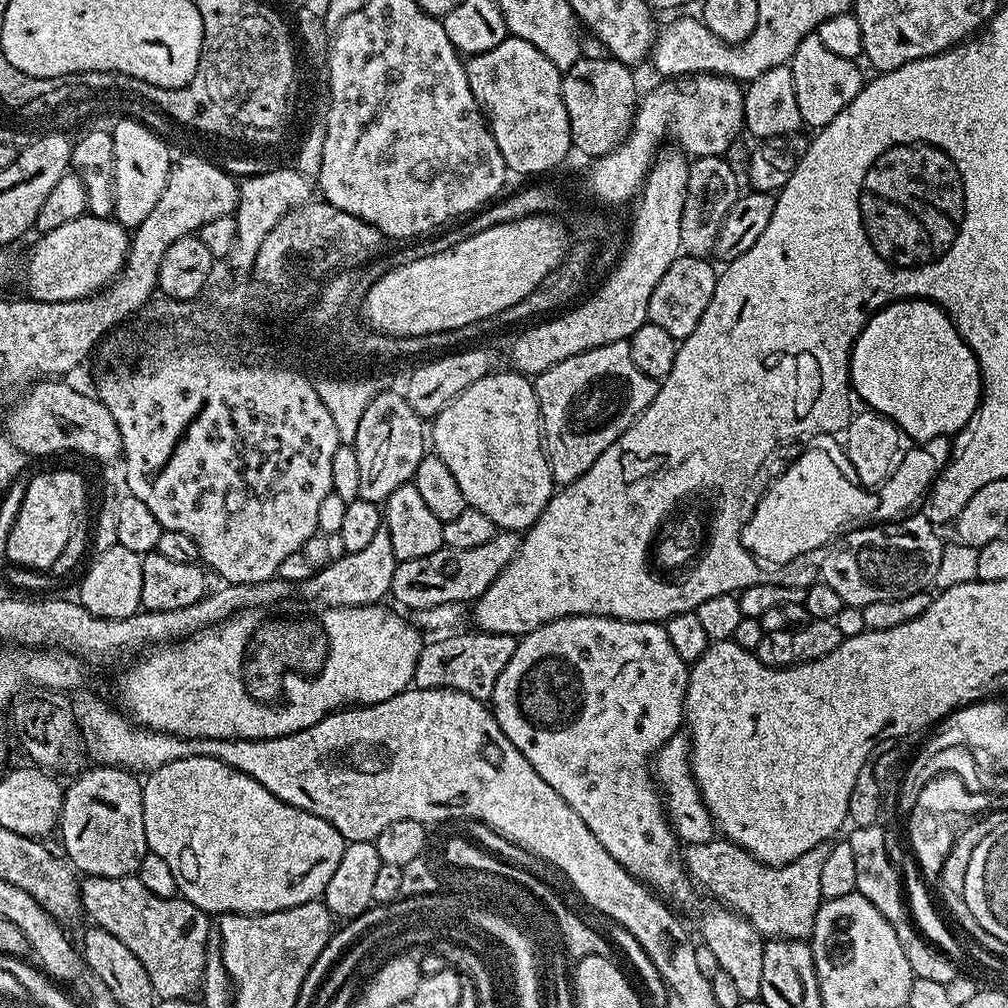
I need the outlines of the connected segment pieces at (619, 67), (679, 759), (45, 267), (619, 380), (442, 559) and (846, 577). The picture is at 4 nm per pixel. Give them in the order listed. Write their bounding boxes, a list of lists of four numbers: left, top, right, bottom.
[[560,58,638,158],[652,733,716,845],[24,214,130,302],[534,340,658,486],[391,530,522,610],[819,515,944,608]]

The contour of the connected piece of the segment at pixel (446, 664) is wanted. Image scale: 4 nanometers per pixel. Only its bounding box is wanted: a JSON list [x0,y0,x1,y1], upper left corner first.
[415,631,517,701]

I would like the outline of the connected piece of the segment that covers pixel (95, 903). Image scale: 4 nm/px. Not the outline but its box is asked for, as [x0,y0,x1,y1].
[80,874,210,1000]

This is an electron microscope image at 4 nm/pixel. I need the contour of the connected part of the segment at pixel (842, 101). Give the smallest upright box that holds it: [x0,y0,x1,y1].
[790,34,865,130]

